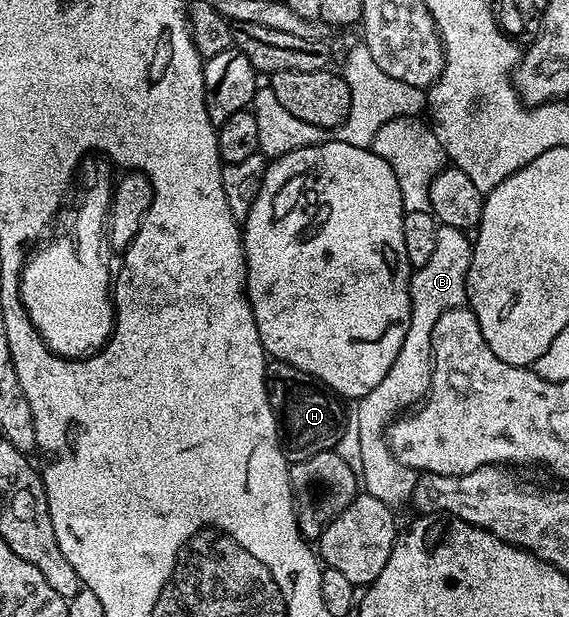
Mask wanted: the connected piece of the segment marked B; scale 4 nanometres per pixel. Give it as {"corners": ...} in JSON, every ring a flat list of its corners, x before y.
{"corners":[[455,228,437,235,433,257,429,257,425,265,414,268,411,276,409,333,405,333,405,342,397,353,397,361,389,365,389,373,385,373,384,379,374,389,369,389,369,393,365,393,354,404,353,431,355,427,355,439,359,442,357,458,364,464,361,473,362,490,392,509,399,509,402,503,410,504,417,473,397,461,391,446,387,444,387,433,391,424,408,409,414,408,431,387,433,325,441,321,441,313,467,303,467,274,472,246,468,232,461,229]]}

